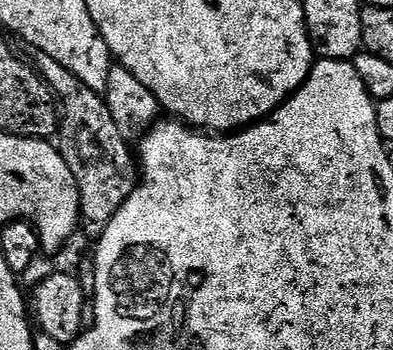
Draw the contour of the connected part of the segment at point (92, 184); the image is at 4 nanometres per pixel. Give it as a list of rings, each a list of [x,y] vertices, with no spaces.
[[[40,50],[34,51],[33,65],[61,103],[57,135],[59,154],[75,173],[81,200],[82,229],[87,229],[92,236],[98,236],[105,232],[109,220],[117,216],[125,200],[129,200],[129,196],[139,185],[141,170],[137,165],[136,155],[127,138],[121,136],[100,91],[89,88],[89,84],[73,76],[69,68],[57,64],[53,56],[45,56],[45,52]]]

